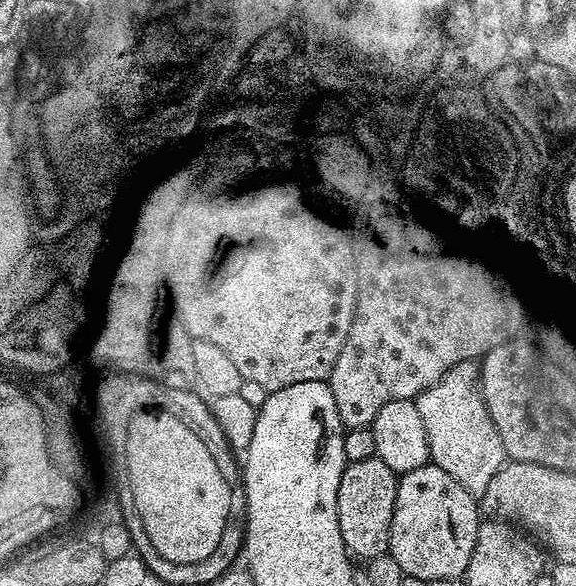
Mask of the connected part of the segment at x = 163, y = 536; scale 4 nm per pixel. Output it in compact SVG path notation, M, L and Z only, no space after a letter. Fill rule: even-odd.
M143 410L135 414L126 439L126 465L128 482L133 487L134 505L142 517L147 536L162 557L179 565L202 559L212 559L220 547L224 526L228 523L228 510L232 507L230 480L218 473L210 449L200 440L200 434L184 424L169 411Z

